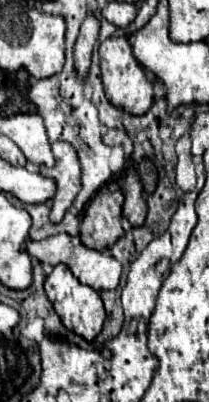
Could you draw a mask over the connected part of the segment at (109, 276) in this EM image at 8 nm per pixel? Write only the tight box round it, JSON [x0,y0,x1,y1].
[26,233,122,291]

